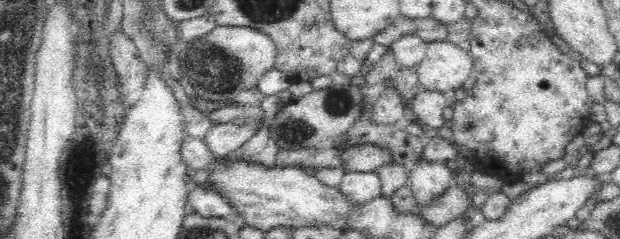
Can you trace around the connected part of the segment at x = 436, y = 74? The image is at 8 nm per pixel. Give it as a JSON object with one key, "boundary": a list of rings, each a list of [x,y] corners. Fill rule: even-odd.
{"boundary":[[[446,41],[427,42],[424,58],[416,69],[426,90],[455,91],[473,72],[473,60],[466,48]]]}

